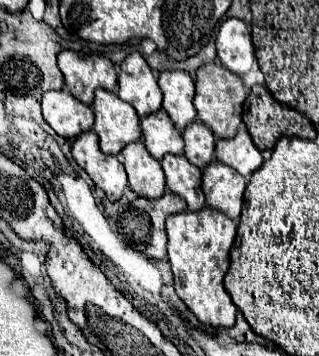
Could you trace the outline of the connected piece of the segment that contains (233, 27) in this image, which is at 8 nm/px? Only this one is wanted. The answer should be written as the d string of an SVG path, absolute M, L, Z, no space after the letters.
M227 18L217 34L217 56L221 64L237 76L243 76L255 64L251 28L239 18Z

